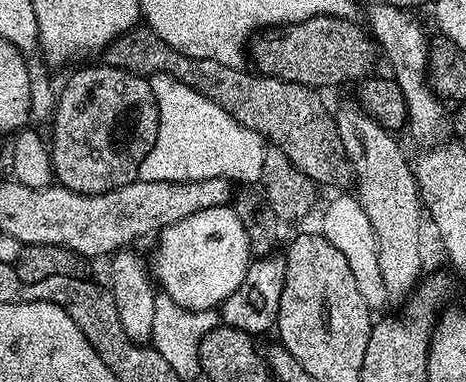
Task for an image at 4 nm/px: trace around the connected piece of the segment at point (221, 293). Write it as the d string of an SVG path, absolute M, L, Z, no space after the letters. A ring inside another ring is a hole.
M230 207L196 211L196 215L188 215L188 219L180 219L180 223L172 223L161 230L156 240L158 240L158 246L154 249L152 277L157 288L167 293L180 307L192 311L217 310L223 305L228 295L232 295L232 291L240 287L252 260L250 240L248 235L244 235L244 223L240 223L240 219Z

